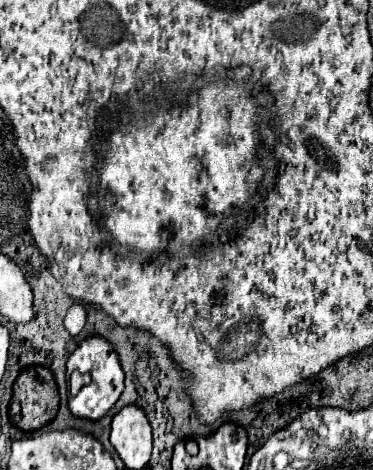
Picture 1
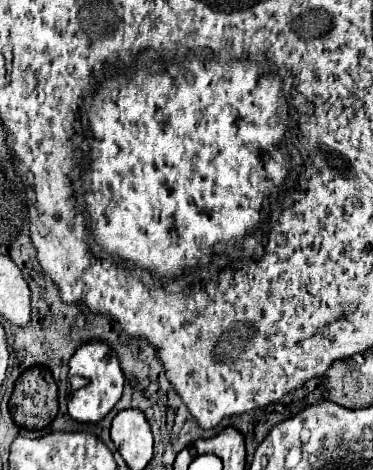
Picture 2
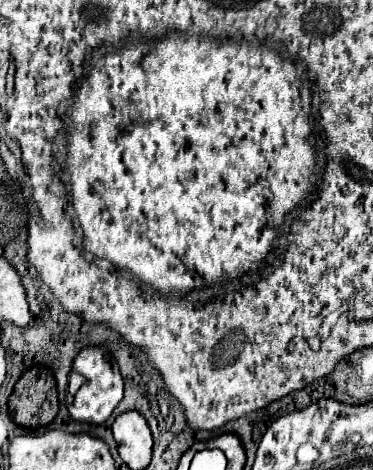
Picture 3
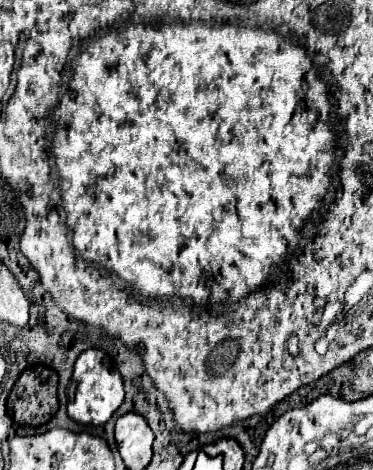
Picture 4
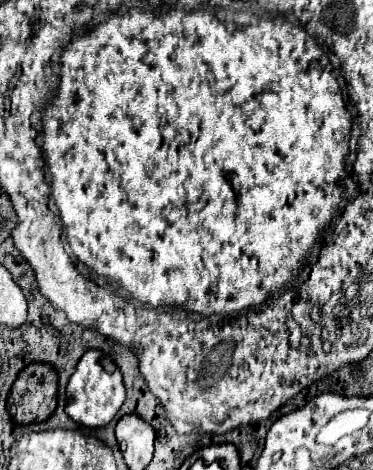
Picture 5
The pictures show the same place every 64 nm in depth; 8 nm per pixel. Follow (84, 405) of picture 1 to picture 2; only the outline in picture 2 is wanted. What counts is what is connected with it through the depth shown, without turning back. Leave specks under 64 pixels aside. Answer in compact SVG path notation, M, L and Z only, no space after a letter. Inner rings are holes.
M86 342L82 344L70 362L70 374L78 374L88 378L88 384L74 392L72 400L68 402L68 414L78 422L100 422L122 398L124 388L124 374L120 370L120 362L116 358L116 352L110 352L110 348L102 342Z

